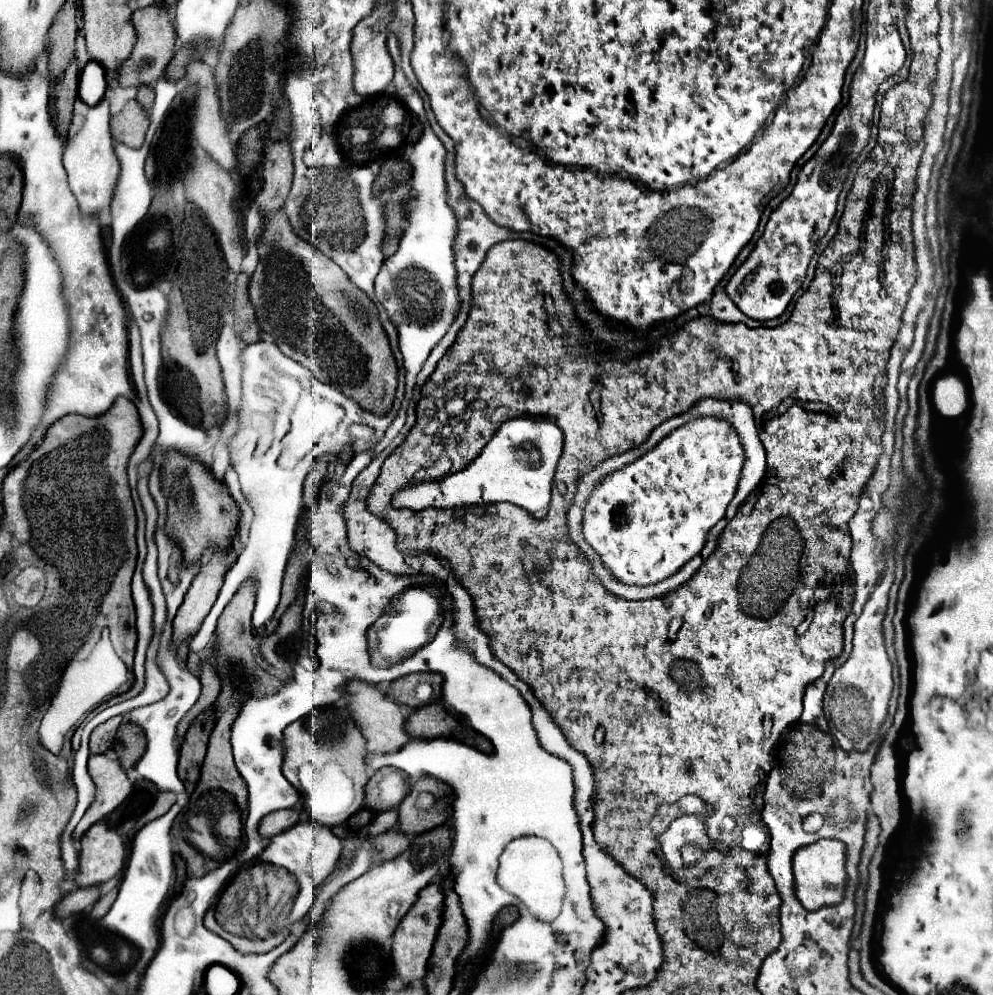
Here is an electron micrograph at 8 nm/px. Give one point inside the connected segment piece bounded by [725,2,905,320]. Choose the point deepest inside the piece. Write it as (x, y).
(765, 283)

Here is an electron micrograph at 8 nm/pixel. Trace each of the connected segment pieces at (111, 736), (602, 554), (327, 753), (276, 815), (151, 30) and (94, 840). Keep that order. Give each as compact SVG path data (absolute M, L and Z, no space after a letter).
M115 716L107 722L103 722L101 726L97 726L91 734L91 740L89 740L89 748L91 748L91 754L101 754L101 752L107 752L115 740L115 732L121 724L121 716Z
M715 416L695 418L667 434L653 450L635 462L607 474L595 486L583 508L583 538L619 582L629 586L657 584L701 552L709 530L725 516L735 496L743 462L743 444L727 420Z
M347 718L347 722L345 722L345 740L341 740L335 746L319 744L305 730L301 720L287 726L283 740L287 744L283 774L293 786L297 786L295 776L299 776L299 772L305 770L305 788L303 790L307 796L307 812L311 814L311 818L315 822L333 828L337 824L347 822L357 810L361 810L361 806L365 804L365 784L373 772L367 770L365 738L353 718Z
M293 808L273 812L273 814L269 814L269 816L265 816L265 818L261 820L259 832L261 832L261 836L265 836L265 838L273 838L273 836L277 836L279 832L283 832L283 830L295 826L295 824L299 822L299 816L301 816L301 814L299 814L297 810L293 810Z
M153 4L147 8L139 8L133 12L133 24L139 34L137 44L129 56L119 68L117 82L121 86L141 86L141 84L151 84L153 80L159 80L165 74L165 68L169 60L173 58L173 46L175 46L175 26L169 16L169 10L163 4Z
M105 822L93 824L81 838L81 862L77 884L97 886L121 872L127 850L121 834Z

